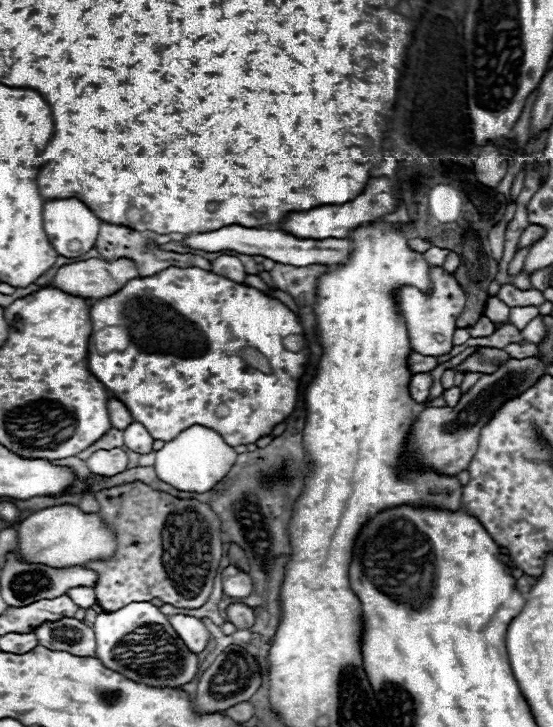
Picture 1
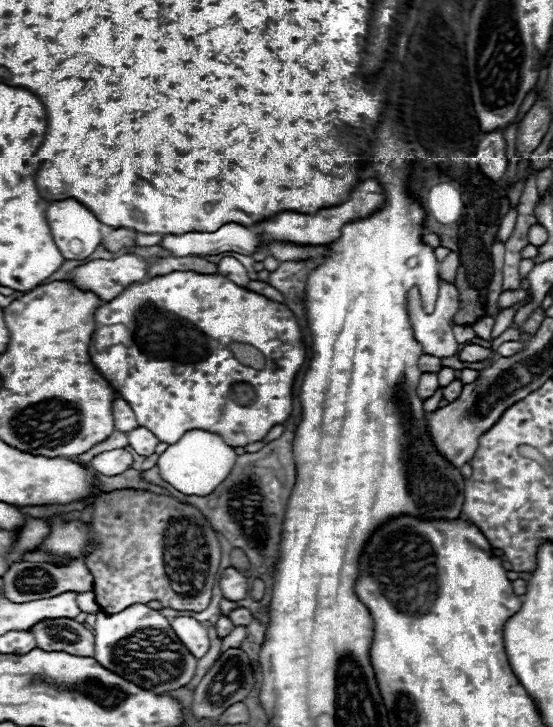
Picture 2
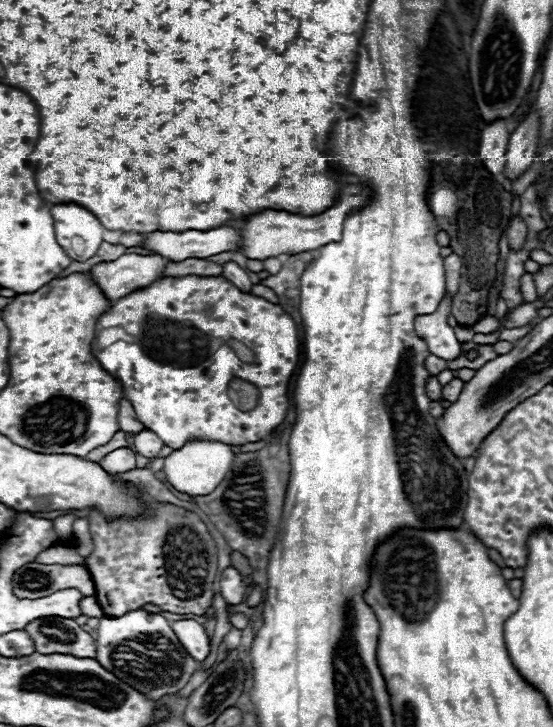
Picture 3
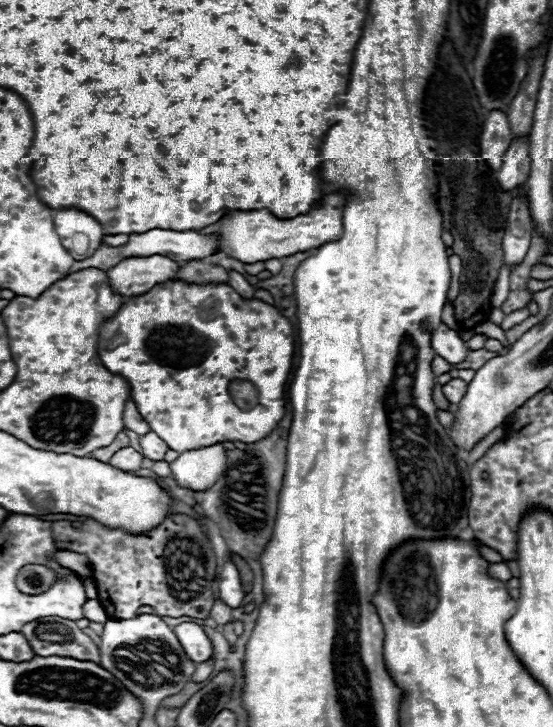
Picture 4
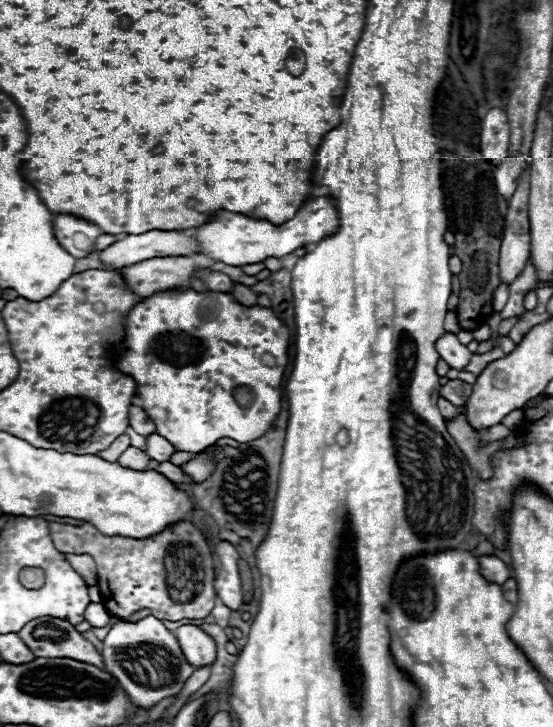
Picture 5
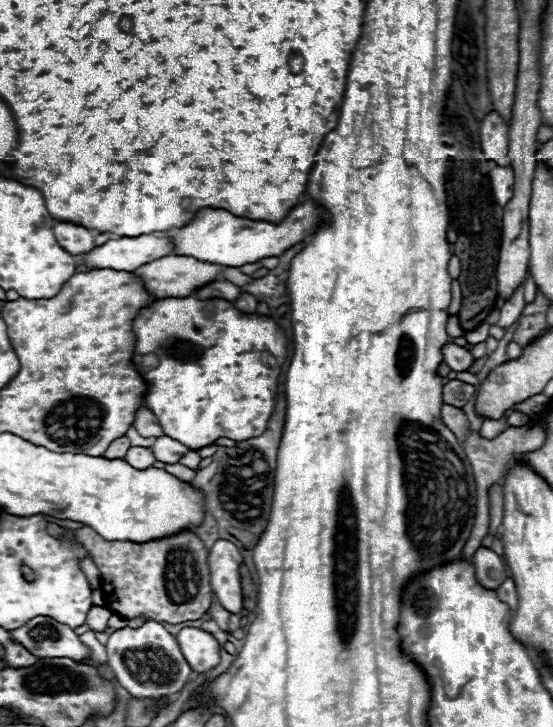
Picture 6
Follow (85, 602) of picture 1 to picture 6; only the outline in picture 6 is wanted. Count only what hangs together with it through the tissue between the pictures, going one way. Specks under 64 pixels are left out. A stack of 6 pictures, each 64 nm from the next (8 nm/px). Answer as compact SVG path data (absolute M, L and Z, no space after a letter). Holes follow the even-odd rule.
M92 606L92 610L88 612L88 626L90 630L94 632L104 632L108 628L108 618L112 616L112 612L108 608L98 608L98 606Z

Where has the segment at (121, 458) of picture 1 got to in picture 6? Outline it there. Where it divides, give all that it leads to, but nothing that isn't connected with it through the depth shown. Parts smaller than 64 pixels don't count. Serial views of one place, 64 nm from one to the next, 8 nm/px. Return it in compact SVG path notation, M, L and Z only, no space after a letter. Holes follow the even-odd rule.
M132 446L124 460L130 464L130 466L136 466L138 470L144 470L144 468L150 468L154 462L156 462L156 456L152 452L152 448L144 448L144 446Z

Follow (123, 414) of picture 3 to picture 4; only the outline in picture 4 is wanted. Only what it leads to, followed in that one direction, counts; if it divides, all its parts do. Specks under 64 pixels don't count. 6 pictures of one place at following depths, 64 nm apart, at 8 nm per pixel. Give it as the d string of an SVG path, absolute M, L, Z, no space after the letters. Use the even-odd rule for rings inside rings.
M128 400L128 402L126 402L126 408L124 408L124 426L126 426L128 430L140 434L140 436L144 436L144 434L150 432L148 422L140 416L140 412L138 412L138 408L136 408L136 404L134 404L132 400Z

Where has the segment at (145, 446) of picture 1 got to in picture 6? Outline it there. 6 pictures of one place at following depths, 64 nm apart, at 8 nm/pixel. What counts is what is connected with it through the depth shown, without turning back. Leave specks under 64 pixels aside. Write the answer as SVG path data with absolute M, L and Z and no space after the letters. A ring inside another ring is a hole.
M164 436L164 438L156 438L156 444L152 446L152 452L156 454L156 460L160 460L164 464L176 464L186 452L190 452L190 448L180 444L178 440L172 440L172 438Z

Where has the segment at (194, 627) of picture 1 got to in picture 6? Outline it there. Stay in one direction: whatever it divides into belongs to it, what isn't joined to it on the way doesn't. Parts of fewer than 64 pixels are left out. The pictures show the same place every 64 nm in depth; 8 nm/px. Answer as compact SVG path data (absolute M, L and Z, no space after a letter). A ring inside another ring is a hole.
M182 628L176 640L194 672L206 672L220 664L220 644L212 634L200 628Z

